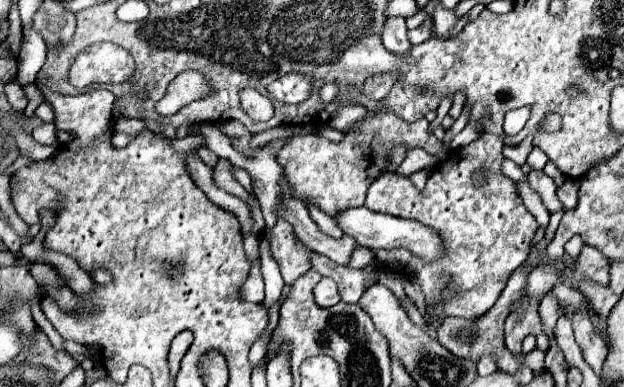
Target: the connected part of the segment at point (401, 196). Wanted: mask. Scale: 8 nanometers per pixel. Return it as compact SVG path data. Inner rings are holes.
M484 134L476 142L456 148L440 162L422 192L409 189L409 178L395 173L380 176L368 188L364 206L372 212L392 214L398 218L418 220L442 236L444 254L442 260L426 264L406 248L396 250L372 250L374 258L392 270L404 270L410 278L422 286L428 312L432 316L460 316L476 320L484 316L508 282L508 276L528 258L530 240L538 228L538 222L522 204L514 180L500 172L504 142L500 136ZM484 170L484 180L476 182L474 174ZM442 278L454 282L450 288Z

